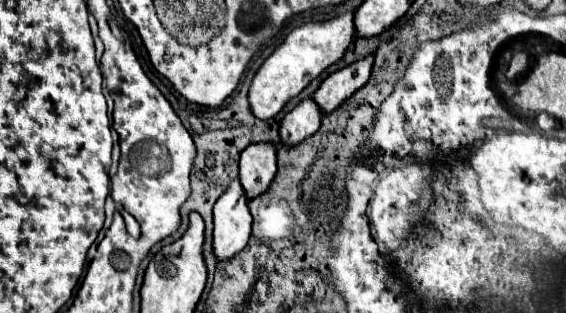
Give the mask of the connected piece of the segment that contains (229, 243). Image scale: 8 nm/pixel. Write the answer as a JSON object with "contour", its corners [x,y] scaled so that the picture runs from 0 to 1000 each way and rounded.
{"contour":[[[412,575],[405,601],[376,658],[380,735],[376,735],[376,792],[387,831],[408,824],[433,792],[443,748],[443,677],[440,639],[422,575]]]}

